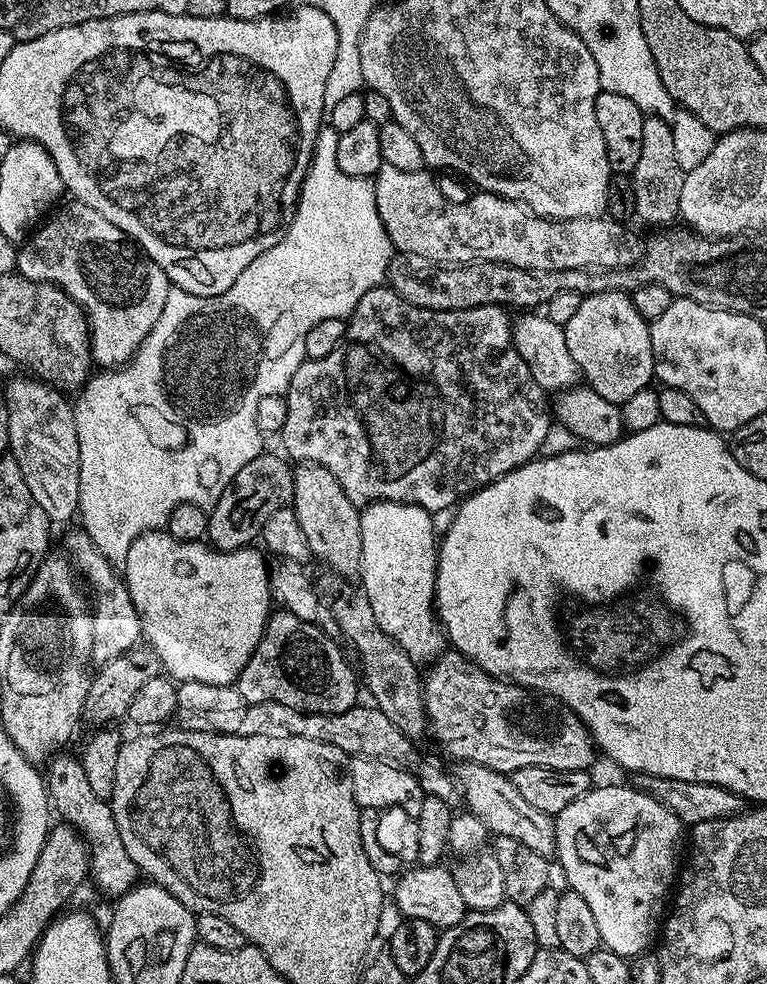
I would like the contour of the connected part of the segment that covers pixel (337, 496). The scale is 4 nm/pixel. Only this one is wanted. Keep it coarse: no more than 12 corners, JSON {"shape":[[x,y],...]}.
{"shape":[[322,466],[293,471],[290,507],[340,578],[362,562],[361,509]]}

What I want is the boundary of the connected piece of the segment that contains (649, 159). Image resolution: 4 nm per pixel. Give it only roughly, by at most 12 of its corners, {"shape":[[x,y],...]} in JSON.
{"shape":[[645,115],[635,219],[671,225],[684,174],[671,123]]}

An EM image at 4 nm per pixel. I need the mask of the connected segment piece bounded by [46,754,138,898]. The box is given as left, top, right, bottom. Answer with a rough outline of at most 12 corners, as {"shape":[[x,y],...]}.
{"shape":[[75,755],[47,761],[61,821],[86,837],[91,883],[111,898],[138,880],[109,801]]}

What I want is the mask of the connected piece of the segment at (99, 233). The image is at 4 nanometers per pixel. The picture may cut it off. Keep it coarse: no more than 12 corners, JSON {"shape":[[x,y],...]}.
{"shape":[[72,202],[19,245],[16,272],[88,315],[93,361],[135,356],[168,275]]}

